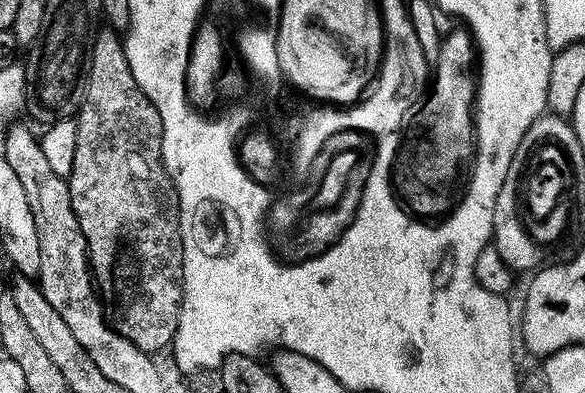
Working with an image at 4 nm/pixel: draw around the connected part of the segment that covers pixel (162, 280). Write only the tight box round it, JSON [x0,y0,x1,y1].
[67,30,183,352]

